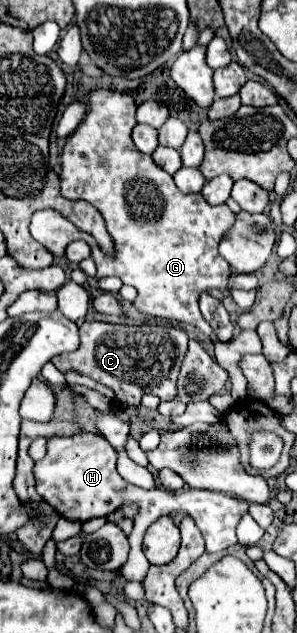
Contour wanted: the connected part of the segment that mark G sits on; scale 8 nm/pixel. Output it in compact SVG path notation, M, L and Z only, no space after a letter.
M101 88L91 94L87 116L67 138L61 156L61 194L71 200L89 200L101 212L107 232L115 242L113 254L105 254L91 234L77 232L75 224L55 210L37 210L31 218L29 232L55 258L65 258L65 248L71 242L85 240L97 264L97 278L117 276L123 284L137 288L133 306L141 314L189 322L211 336L215 342L215 360L229 374L233 398L241 400L245 398L245 376L239 368L239 360L245 354L261 352L261 340L255 330L243 330L229 344L217 342L213 328L203 320L197 306L197 298L203 290L227 288L231 268L221 258L217 246L221 236L233 226L235 214L227 204L209 206L201 194L179 192L173 176L161 170L151 156L135 148L131 140L135 124L133 98Z

